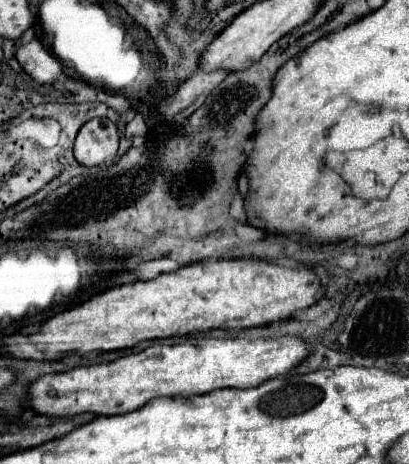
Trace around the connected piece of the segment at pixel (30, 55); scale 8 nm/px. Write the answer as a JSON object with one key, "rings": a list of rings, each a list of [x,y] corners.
{"rings":[[[30,41],[16,51],[18,63],[40,85],[52,85],[62,77],[62,65],[52,57],[40,41]]]}

